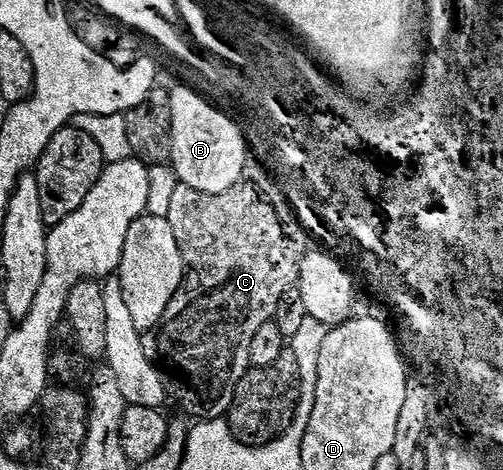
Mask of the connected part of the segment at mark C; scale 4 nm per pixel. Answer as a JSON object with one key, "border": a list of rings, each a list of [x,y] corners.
{"border":[[[249,182],[232,186],[232,190],[224,190],[224,194],[204,194],[184,183],[177,187],[164,215],[172,226],[172,234],[176,234],[182,261],[188,267],[182,285],[172,302],[168,302],[168,310],[164,310],[162,322],[156,329],[158,337],[154,340],[154,348],[152,344],[152,356],[163,377],[182,375],[182,381],[169,381],[171,401],[175,400],[188,415],[198,416],[194,418],[199,421],[221,420],[229,413],[236,386],[251,371],[249,347],[252,338],[265,323],[278,316],[278,307],[286,291],[289,288],[291,291],[298,283],[300,251],[287,229],[282,227],[282,220],[274,213],[273,206]]]}

